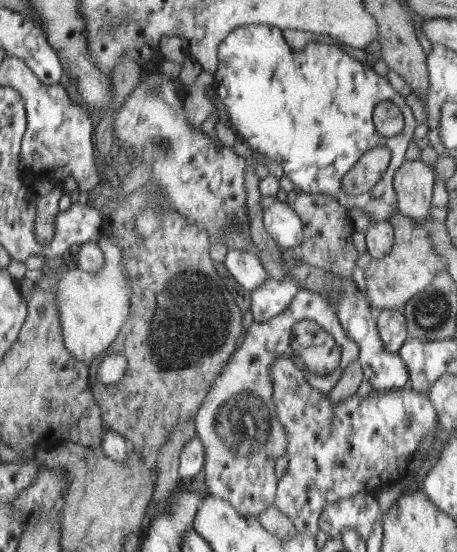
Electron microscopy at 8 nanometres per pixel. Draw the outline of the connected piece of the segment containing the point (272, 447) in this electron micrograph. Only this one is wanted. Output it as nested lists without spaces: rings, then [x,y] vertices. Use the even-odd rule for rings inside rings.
[[[300,288],[296,296],[291,300],[286,310],[279,316],[268,321],[253,323],[243,340],[238,344],[237,350],[228,360],[228,364],[217,375],[208,397],[194,417],[196,436],[201,438],[204,447],[206,484],[209,494],[227,500],[241,515],[258,517],[262,511],[268,509],[275,502],[280,480],[276,477],[275,469],[277,460],[289,452],[288,430],[284,423],[277,417],[277,407],[273,402],[273,380],[270,378],[270,366],[275,361],[284,357],[296,359],[290,345],[292,328],[296,323],[304,320],[312,320],[328,334],[332,335],[335,342],[341,347],[341,360],[339,366],[326,375],[307,373],[309,383],[312,383],[322,394],[330,393],[334,386],[342,378],[342,373],[352,362],[360,358],[361,348],[354,339],[349,338],[348,332],[342,327],[341,320],[337,318],[336,310],[318,293],[313,293]]]

